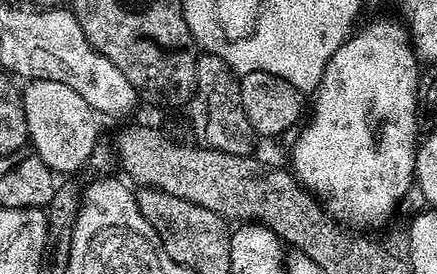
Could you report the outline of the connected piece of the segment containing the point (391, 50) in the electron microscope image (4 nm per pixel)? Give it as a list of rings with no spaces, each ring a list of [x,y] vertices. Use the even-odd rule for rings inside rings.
[[[396,17],[394,18],[395,19],[381,18],[378,20],[378,22],[369,22],[366,24],[365,27],[362,28],[362,30],[360,27],[360,29],[350,34],[349,37],[346,38],[345,43],[343,43],[343,45],[335,52],[335,56],[331,56],[331,60],[327,64],[327,68],[325,69],[325,71],[323,72],[323,76],[321,77],[321,83],[317,86],[317,89],[315,91],[315,97],[317,97],[317,99],[315,99],[314,102],[311,102],[311,110],[313,106],[313,115],[310,116],[309,123],[307,123],[307,118],[307,121],[304,123],[304,125],[300,127],[300,130],[302,129],[301,135],[298,136],[297,143],[295,143],[293,146],[293,166],[291,165],[291,173],[293,177],[296,178],[297,181],[300,182],[301,185],[304,186],[305,189],[308,190],[314,198],[320,200],[323,203],[324,209],[328,211],[328,213],[332,215],[332,217],[336,219],[336,221],[344,224],[346,227],[349,228],[365,228],[361,226],[367,225],[368,222],[387,221],[388,218],[392,216],[393,209],[395,209],[396,206],[404,200],[405,193],[407,193],[409,189],[413,190],[415,186],[414,170],[416,168],[416,152],[419,145],[419,137],[417,138],[417,114],[419,118],[419,103],[417,101],[417,79],[419,77],[419,69],[417,70],[417,65],[419,65],[419,59],[414,51],[408,29],[404,21],[398,20]]]

